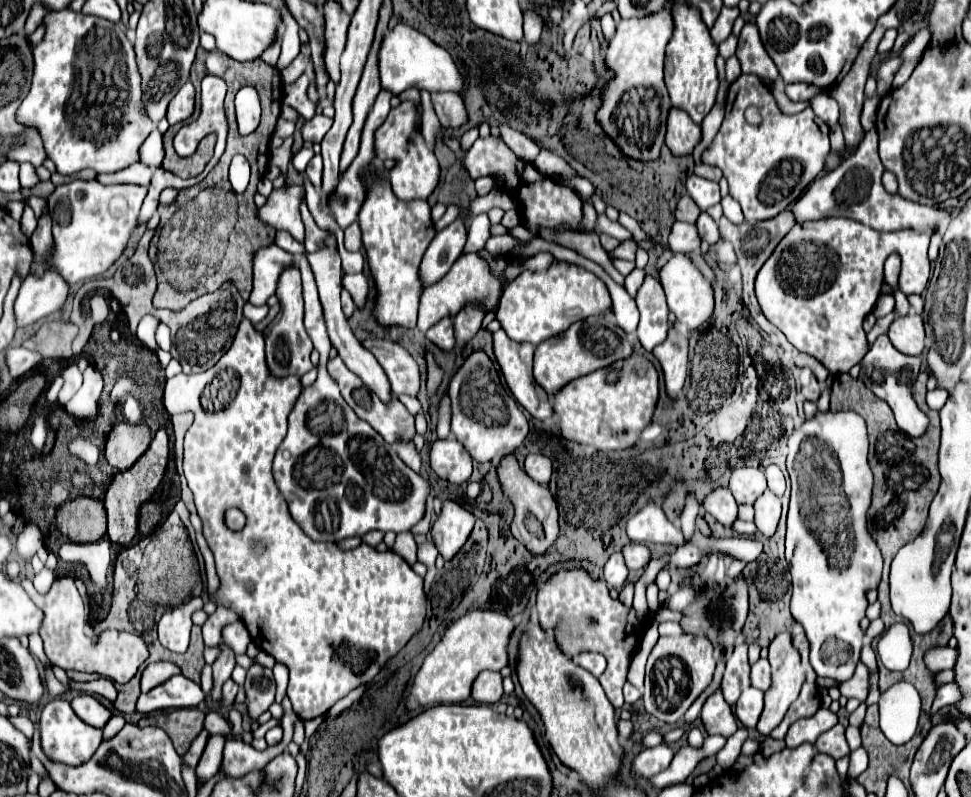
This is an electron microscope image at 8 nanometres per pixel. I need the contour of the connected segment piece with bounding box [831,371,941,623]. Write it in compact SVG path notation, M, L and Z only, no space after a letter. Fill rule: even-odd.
M921 371L915 383L915 399L919 409L929 417L929 427L921 437L909 437L907 433L901 433L901 429L895 423L895 417L889 409L889 405L879 399L873 391L867 391L861 379L851 379L849 373L835 375L833 387L831 387L831 409L841 411L849 409L859 413L865 423L867 423L867 433L869 433L869 465L875 477L873 485L873 501L867 513L867 527L881 549L885 567L883 567L883 579L877 587L879 601L881 601L881 619L883 623L889 621L899 621L899 617L891 611L889 605L889 589L887 589L887 579L889 579L889 563L895 557L897 549L901 549L905 543L913 541L925 527L927 519L927 509L931 499L935 497L939 489L939 473L937 473L937 445L939 445L939 417L937 411L931 411L925 403L925 383L927 383L927 371Z

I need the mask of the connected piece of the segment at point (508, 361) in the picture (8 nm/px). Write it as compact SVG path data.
M501 329L493 333L493 353L509 391L531 417L547 419L553 415L553 407L547 393L533 381L533 349L533 345L509 341Z

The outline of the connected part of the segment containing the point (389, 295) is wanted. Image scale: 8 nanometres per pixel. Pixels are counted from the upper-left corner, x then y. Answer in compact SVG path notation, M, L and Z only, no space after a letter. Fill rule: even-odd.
M375 169L375 175L369 179L367 199L359 213L359 225L363 231L367 265L377 289L373 307L375 321L385 329L413 329L417 321L419 295L423 291L421 285L417 285L417 263L421 263L421 253L425 253L435 237L427 201L401 201L391 191L387 169Z

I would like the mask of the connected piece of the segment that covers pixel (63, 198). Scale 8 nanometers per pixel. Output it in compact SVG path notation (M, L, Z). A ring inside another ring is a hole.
M75 179L71 183L59 185L47 199L49 213L53 217L51 257L49 261L41 261L33 255L29 275L41 277L49 267L55 267L67 285L75 285L105 273L123 253L133 229L137 227L137 213L145 193L147 187L141 185L101 185L95 179Z

